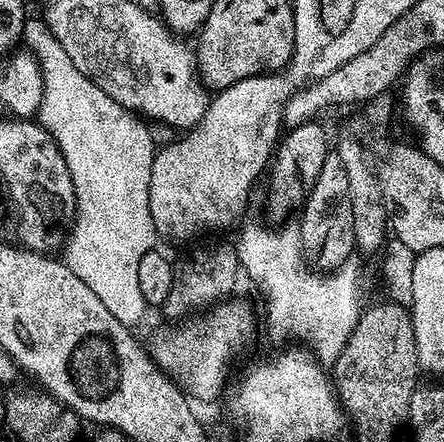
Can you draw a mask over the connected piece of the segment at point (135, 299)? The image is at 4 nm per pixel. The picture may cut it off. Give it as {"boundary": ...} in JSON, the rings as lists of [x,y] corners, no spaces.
{"boundary":[[[27,20],[24,45],[40,63],[44,79],[44,95],[36,114],[37,120],[56,139],[74,184],[76,216],[72,222],[74,231],[71,230],[64,247],[65,263],[99,296],[112,315],[126,324],[136,325],[148,307],[140,290],[140,262],[144,255],[153,252],[159,236],[152,211],[149,210],[149,177],[152,175],[156,146],[151,136],[146,137],[148,124],[143,121],[140,125],[134,125],[134,121],[126,117],[125,107],[76,69],[67,52],[57,42],[56,35],[47,28],[45,20]]]}

